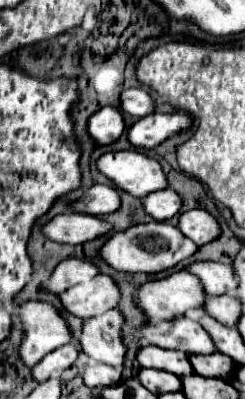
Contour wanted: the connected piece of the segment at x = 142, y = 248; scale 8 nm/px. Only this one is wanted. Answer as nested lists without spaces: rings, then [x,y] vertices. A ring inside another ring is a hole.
[[[155,221],[133,225],[127,231],[113,233],[101,249],[101,257],[113,269],[127,271],[127,273],[147,273],[147,275],[167,271],[195,253],[197,253],[197,245],[191,239],[187,239],[177,227],[169,223],[155,223]]]

